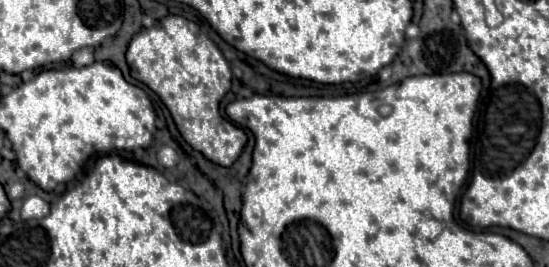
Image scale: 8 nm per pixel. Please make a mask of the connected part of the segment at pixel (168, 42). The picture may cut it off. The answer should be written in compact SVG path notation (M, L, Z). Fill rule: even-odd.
M184 16L162 18L156 26L144 28L132 36L126 50L126 62L130 66L130 76L160 96L170 110L178 132L194 150L202 152L204 158L214 164L234 164L248 136L236 124L224 122L218 112L218 102L230 90L232 72L222 52L198 24Z

